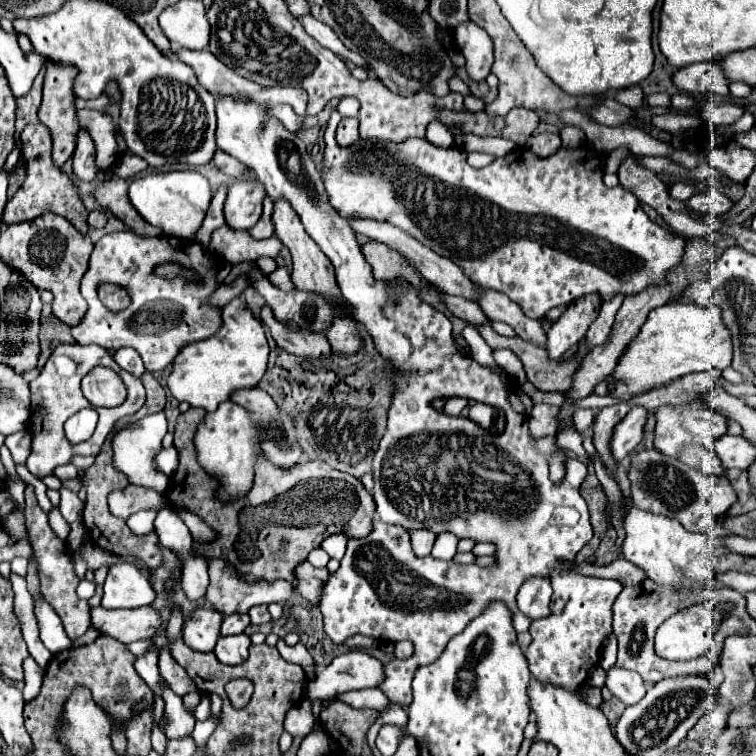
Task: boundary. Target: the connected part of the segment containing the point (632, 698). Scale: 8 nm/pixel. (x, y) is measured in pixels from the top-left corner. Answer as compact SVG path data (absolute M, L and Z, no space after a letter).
M612 666L606 676L606 688L626 706L638 704L646 694L646 684L638 672Z

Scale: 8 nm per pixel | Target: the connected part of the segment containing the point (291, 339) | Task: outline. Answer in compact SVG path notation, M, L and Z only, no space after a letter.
M270 306L262 310L262 322L270 328L270 334L276 340L276 344L288 354L294 354L304 360L320 360L330 356L330 344L322 334L314 334L306 330L302 332L288 330L288 326L278 324L278 320L274 320Z

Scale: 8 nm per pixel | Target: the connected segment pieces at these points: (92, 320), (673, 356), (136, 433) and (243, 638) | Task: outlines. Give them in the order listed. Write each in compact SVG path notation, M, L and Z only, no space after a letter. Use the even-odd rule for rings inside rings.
M126 230L102 236L94 246L88 274L84 274L80 283L80 292L88 302L88 310L86 310L82 322L70 330L72 338L78 344L84 344L84 346L86 344L96 344L96 346L102 346L108 352L116 352L120 348L130 346L140 354L140 358L144 360L144 368L148 372L164 370L170 364L170 360L174 360L174 356L178 354L178 348L182 348L182 344L190 344L194 340L204 340L206 336L212 336L222 324L220 322L220 310L206 306L208 296L218 288L218 284L214 280L214 274L216 274L218 268L214 264L216 264L216 260L212 258L212 254L194 240L182 240L182 238L174 238L174 236L158 236L154 240L142 240L140 236L134 236L132 232L126 232ZM166 262L178 264L186 270L192 270L194 274L198 274L198 280L192 282L190 278L162 278L162 276L156 276L152 272L152 268L154 268L152 264L166 264ZM106 282L128 290L130 306L126 310L112 312L100 302L98 286L102 286Z
M684 302L664 304L648 314L640 334L634 338L634 344L630 344L630 352L626 352L626 356L622 356L618 362L618 372L612 374L618 380L612 396L630 398L632 394L670 384L684 374L706 372L712 368L724 370L730 366L730 362L732 336L722 322L720 306L710 310Z
M164 412L146 416L138 424L124 428L114 438L114 466L118 470L122 470L132 484L150 486L150 488L156 488L158 492L162 492L164 488L167 488L169 478L157 468L154 458L160 452L162 438L164 438L166 432L168 432L168 422L166 422Z
M236 634L236 636L222 636L216 644L216 658L222 664L240 664L248 658L248 648L250 648L250 638L246 634Z

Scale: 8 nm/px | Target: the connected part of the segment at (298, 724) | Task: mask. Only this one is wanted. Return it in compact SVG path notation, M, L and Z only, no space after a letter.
M302 700L302 704L294 706L284 720L284 730L292 736L308 736L312 732L314 726L314 718L310 712L312 702L310 700Z

